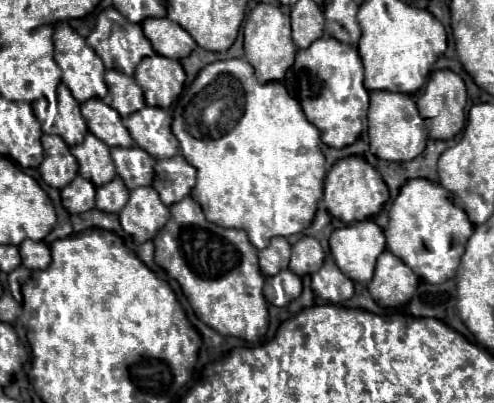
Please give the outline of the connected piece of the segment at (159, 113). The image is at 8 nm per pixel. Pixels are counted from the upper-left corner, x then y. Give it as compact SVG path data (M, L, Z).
M143 107L123 119L137 147L149 151L155 159L167 159L179 153L179 143L171 133L171 115L161 107Z

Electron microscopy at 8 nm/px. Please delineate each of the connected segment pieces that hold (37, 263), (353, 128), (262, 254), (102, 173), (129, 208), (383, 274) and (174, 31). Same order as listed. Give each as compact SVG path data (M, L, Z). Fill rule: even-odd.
M25 239L25 241L19 245L19 251L21 251L23 265L25 265L27 269L45 269L45 267L51 263L49 245L45 245L43 241Z
M321 37L311 47L297 51L293 73L303 113L321 131L325 145L343 149L355 143L368 129L370 95L363 84L364 68L357 47L341 43L333 37Z
M273 237L269 247L259 251L259 267L265 277L277 275L277 271L287 269L291 256L291 245L285 237Z
M87 133L85 141L71 147L71 151L79 163L79 175L89 179L95 187L101 187L115 177L115 167L109 147L93 133Z
M137 187L123 211L119 213L121 227L133 237L135 245L141 245L155 237L155 233L169 221L169 209L161 203L153 187Z
M383 251L377 257L375 275L367 287L381 307L401 307L411 301L417 285L419 277L391 251Z
M167 17L145 19L141 27L145 31L145 37L151 41L153 49L163 57L183 59L197 47L193 37Z

